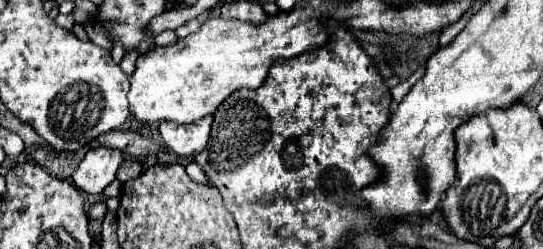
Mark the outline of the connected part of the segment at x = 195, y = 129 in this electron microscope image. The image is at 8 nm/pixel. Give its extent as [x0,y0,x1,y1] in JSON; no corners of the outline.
[160,117,212,157]

